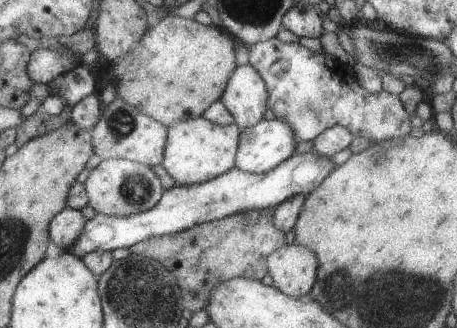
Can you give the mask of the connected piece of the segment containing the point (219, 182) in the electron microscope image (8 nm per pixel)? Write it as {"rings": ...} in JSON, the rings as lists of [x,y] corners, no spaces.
{"rings":[[[316,152],[295,153],[278,166],[265,173],[249,173],[234,166],[212,180],[195,185],[178,185],[165,189],[160,202],[150,210],[117,217],[96,213],[88,220],[82,234],[68,250],[82,258],[94,251],[112,252],[116,248],[130,248],[141,240],[174,234],[188,230],[202,223],[220,220],[224,217],[256,209],[275,208],[281,202],[296,195],[308,196],[318,190],[322,181],[336,168],[338,157],[319,155]]]}

